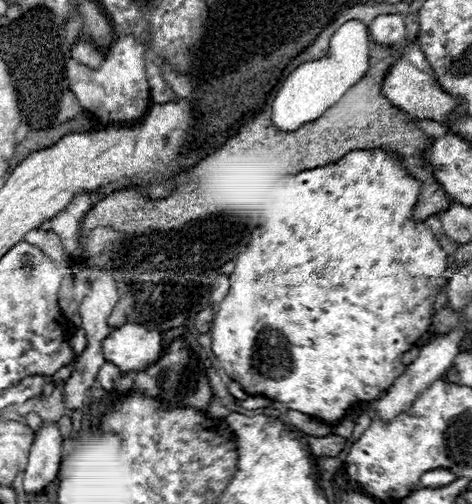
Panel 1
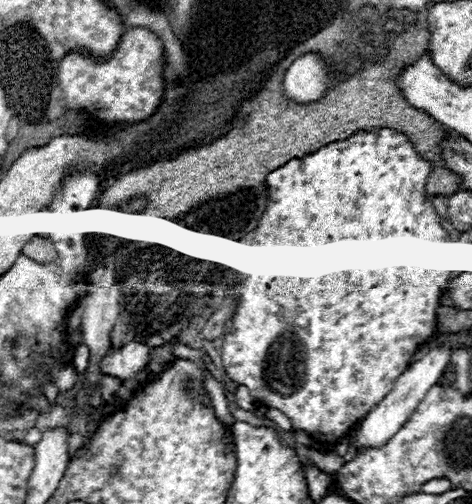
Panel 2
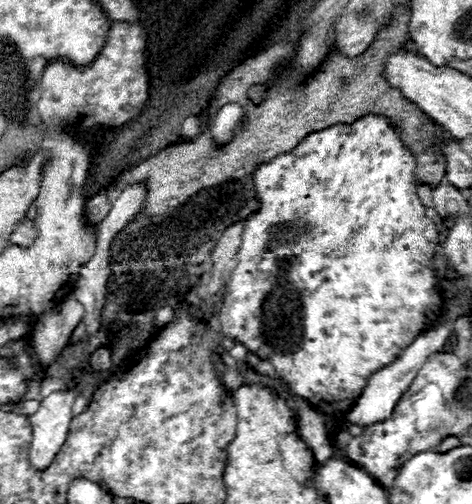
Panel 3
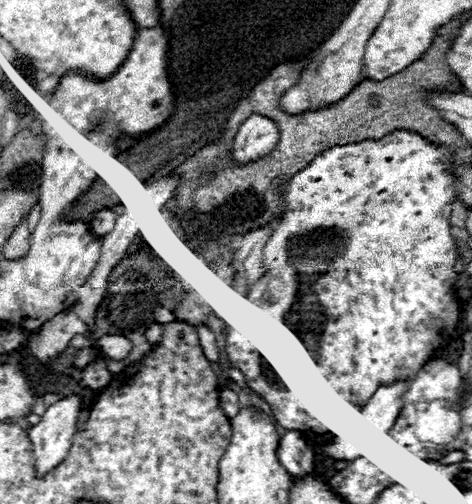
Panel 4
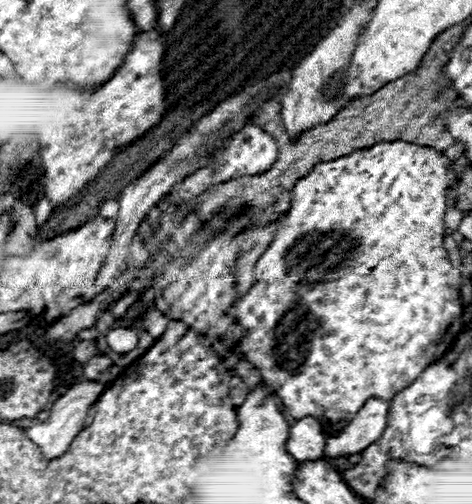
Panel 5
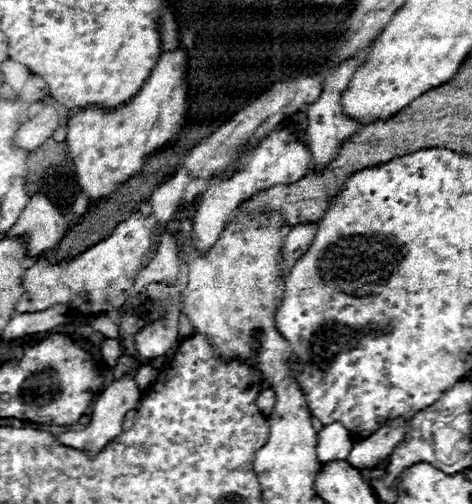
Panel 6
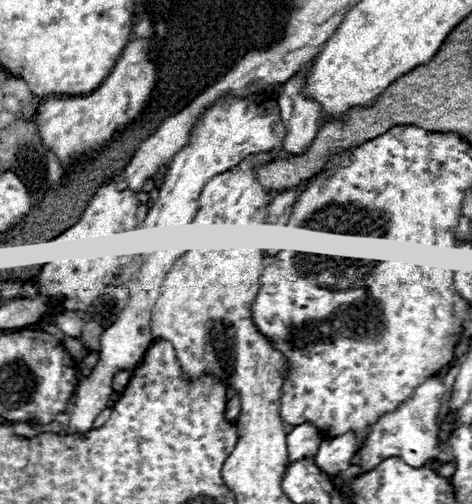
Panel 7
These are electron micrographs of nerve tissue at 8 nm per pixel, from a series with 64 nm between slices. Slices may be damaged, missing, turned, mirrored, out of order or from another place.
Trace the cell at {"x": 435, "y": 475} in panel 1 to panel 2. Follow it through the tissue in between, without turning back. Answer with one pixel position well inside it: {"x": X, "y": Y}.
{"x": 437, "y": 487}

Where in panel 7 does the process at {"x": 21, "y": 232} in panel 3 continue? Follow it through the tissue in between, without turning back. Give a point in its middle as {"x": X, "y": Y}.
{"x": 11, "y": 201}

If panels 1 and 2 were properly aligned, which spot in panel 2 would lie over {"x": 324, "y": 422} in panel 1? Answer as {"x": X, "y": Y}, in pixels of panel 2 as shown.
{"x": 320, "y": 440}

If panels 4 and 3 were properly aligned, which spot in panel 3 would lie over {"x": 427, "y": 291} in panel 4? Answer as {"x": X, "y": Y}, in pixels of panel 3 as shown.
{"x": 412, "y": 274}

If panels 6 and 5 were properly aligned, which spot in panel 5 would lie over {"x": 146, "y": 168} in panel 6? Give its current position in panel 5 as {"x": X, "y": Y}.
{"x": 115, "y": 158}

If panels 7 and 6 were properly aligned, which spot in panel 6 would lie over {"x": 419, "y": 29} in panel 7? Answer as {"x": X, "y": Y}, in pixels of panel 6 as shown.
{"x": 447, "y": 49}

